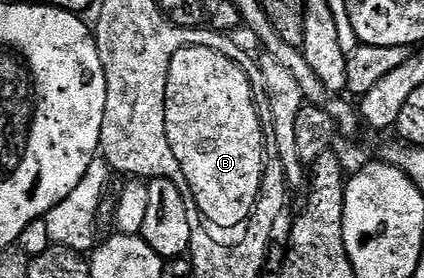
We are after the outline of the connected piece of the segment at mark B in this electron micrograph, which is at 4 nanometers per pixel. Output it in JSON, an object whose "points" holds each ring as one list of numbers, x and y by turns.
{"points":[[209,47,182,48,181,51,177,51,177,54,171,57,169,75,166,81,165,101,165,129,166,138,169,139,169,147,172,148,177,163,181,165,182,174,185,175,190,191,194,195,194,201,197,203,200,213,205,215,208,226,215,228,216,225,219,229,235,229,238,225,246,226,250,222,251,213,255,209,255,200,259,198,259,188,263,182,265,154,263,152,263,128,259,122,259,112,255,109,253,103,251,81,245,75,245,71,241,71,241,67,237,67,237,63,233,63,233,59,221,55,215,49]]}

